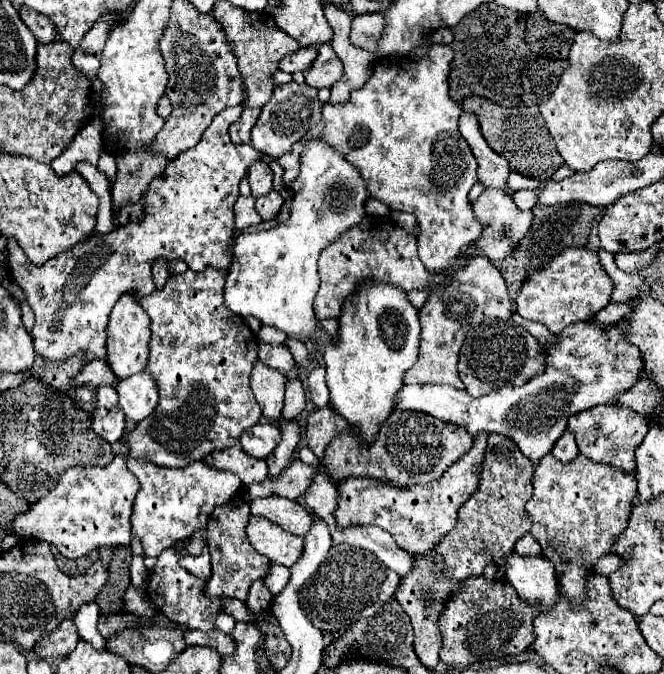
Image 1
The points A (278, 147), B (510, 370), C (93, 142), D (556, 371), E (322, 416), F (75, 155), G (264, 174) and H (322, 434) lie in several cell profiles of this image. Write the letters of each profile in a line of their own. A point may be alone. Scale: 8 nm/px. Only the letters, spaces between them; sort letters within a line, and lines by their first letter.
A
B
C F
D
E H
G

